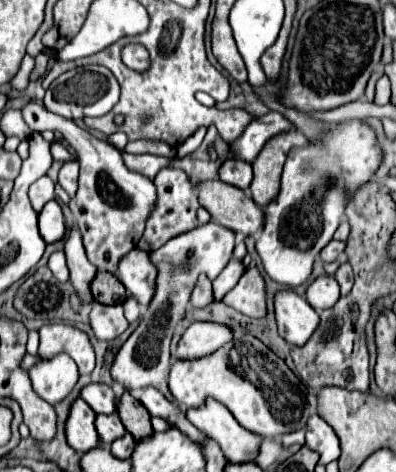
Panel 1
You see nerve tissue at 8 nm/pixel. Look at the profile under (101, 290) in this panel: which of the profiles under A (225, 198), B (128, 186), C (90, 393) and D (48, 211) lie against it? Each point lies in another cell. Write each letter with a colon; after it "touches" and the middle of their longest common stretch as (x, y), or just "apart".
A: apart
B: touches (108, 271)
C: apart
D: apart

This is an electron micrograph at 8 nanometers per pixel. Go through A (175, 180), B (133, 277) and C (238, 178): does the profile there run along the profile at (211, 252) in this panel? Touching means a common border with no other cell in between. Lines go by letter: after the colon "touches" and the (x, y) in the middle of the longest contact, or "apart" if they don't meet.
A: touches (173, 238)
B: touches (156, 277)
C: apart

